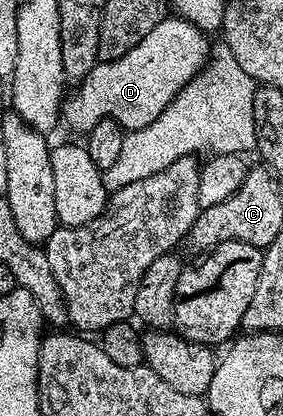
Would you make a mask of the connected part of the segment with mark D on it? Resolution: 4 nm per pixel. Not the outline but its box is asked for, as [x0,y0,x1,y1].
[60,18,212,134]

